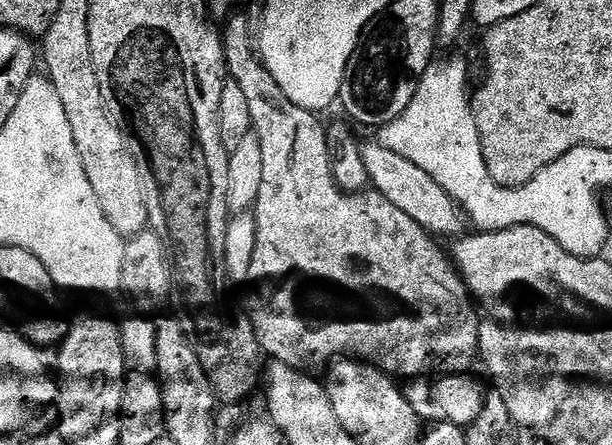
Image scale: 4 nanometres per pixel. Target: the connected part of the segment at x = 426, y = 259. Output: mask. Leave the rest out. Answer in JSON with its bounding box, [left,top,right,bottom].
[221,17,479,379]

